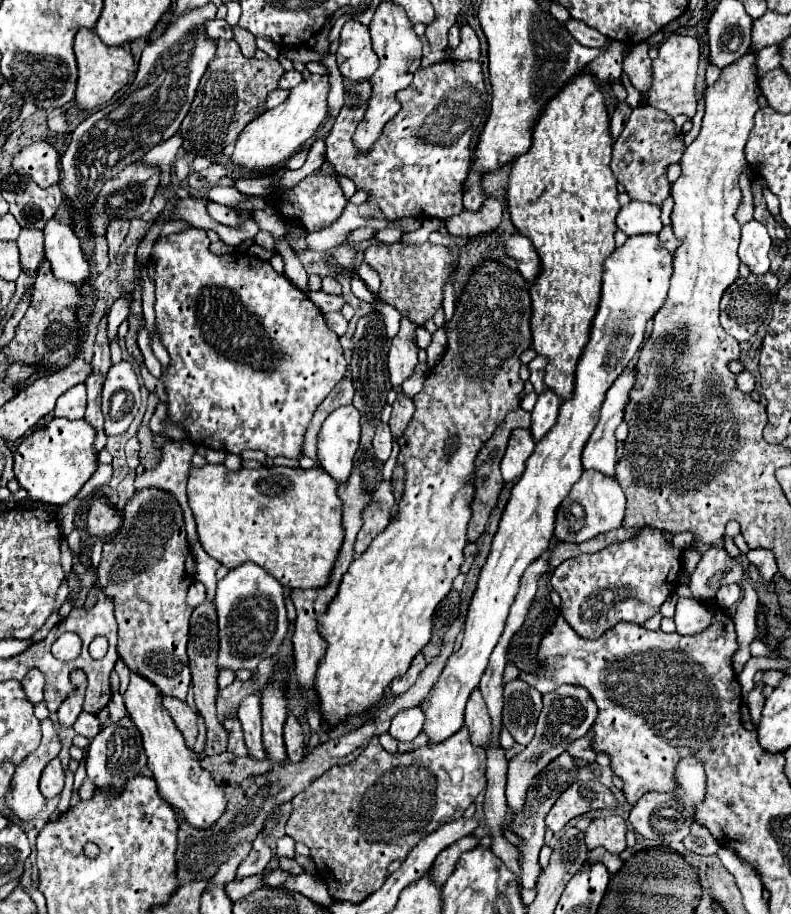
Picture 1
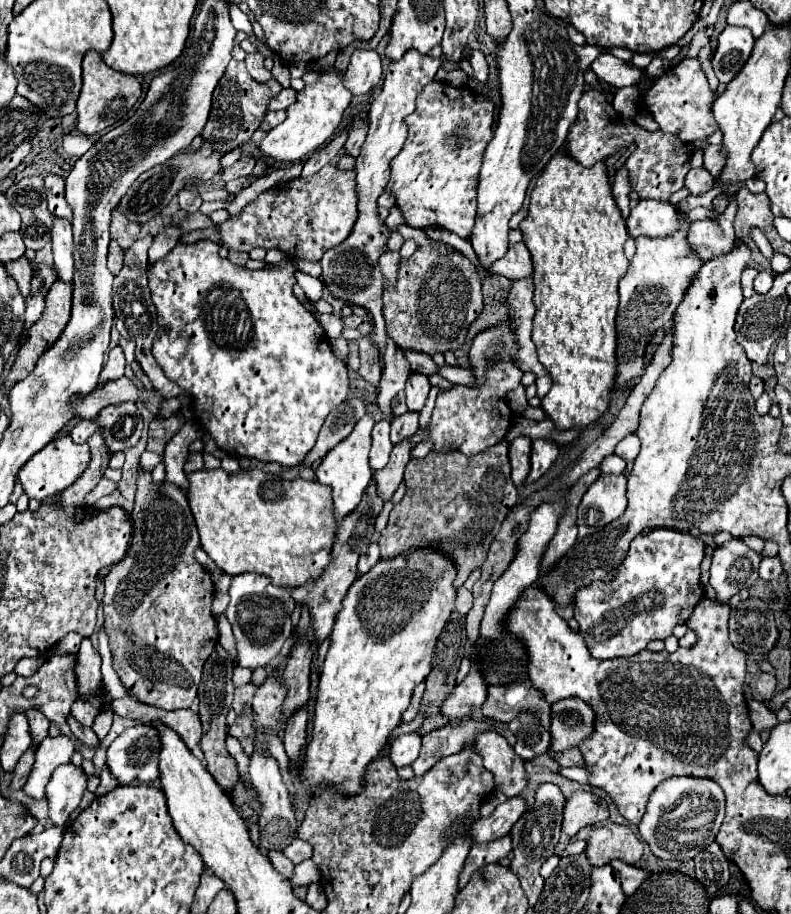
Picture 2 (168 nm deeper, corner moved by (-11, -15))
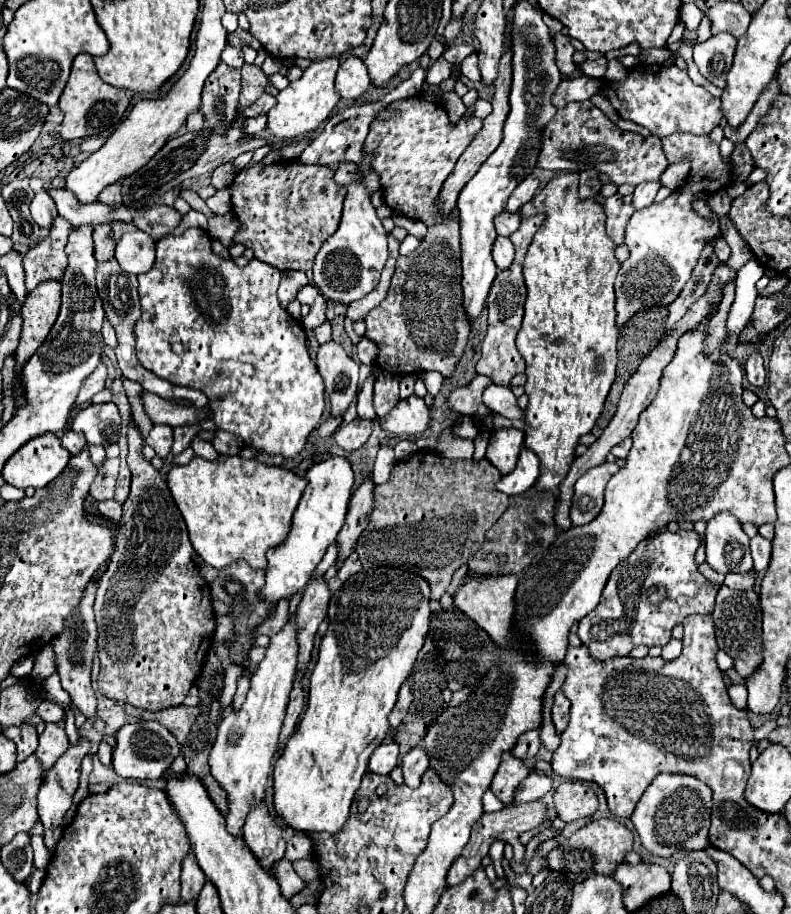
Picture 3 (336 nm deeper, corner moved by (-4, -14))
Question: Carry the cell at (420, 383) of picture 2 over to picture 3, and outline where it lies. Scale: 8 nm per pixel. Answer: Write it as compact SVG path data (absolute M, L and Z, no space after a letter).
M410 394L408 398L400 400L396 408L392 408L392 412L384 418L380 418L382 428L386 428L392 434L420 434L426 430L430 422L430 414L428 414L428 406L424 402L424 398Z

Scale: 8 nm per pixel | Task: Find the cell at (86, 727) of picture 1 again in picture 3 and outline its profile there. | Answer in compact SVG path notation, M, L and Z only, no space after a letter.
M42 702L38 706L38 716L44 720L44 722L62 722L64 718L64 710L54 704L54 702Z

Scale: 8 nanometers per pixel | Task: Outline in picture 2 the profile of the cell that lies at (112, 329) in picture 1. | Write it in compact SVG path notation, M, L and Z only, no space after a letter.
M115 347L115 349L111 349L109 359L107 359L107 363L99 375L99 387L107 385L109 381L123 377L123 371L125 371L125 357L123 357L121 347Z

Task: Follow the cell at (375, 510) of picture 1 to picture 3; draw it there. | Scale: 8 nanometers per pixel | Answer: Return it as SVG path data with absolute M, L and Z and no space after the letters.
M352 552L352 554L346 558L346 562L342 564L342 568L338 570L338 578L344 582L344 580L348 580L352 574L356 574L360 568L362 568L360 558L358 558L356 552Z

